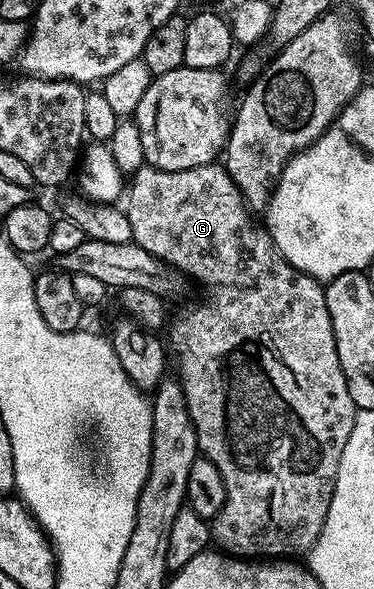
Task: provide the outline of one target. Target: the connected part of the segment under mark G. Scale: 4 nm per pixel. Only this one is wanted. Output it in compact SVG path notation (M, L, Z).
M216 162L208 163L202 167L196 167L190 171L164 171L158 167L143 166L138 171L133 172L127 183L127 199L129 195L129 204L124 204L123 210L126 217L131 221L131 233L133 234L133 242L140 245L143 249L147 249L147 253L151 253L155 257L159 257L159 261L163 261L167 265L174 267L176 271L182 271L184 275L189 276L194 284L202 283L205 286L206 303L201 303L198 307L193 307L190 311L185 311L177 320L168 328L170 344L177 343L177 371L181 381L181 388L187 397L187 407L191 413L191 419L195 425L195 433L197 434L197 449L204 458L211 460L219 469L219 474L223 477L223 485L227 489L227 497L223 501L223 509L219 509L217 516L211 520L211 539L214 544L222 552L228 553L234 557L297 557L300 553L308 552L313 542L319 537L319 533L323 529L323 521L327 521L327 509L331 505L331 497L333 496L333 486L337 480L337 470L339 469L339 457L343 457L343 445L347 445L347 437L351 437L351 429L355 425L355 417L358 413L358 407L351 401L351 393L347 389L347 377L341 368L339 361L339 353L335 345L335 333L333 332L333 322L331 321L331 313L327 309L327 301L325 300L325 287L322 280L312 279L307 273L303 273L299 269L295 269L283 257L283 253L277 251L275 241L270 237L268 230L260 222L257 223L252 219L251 208L246 203L244 197L239 193L239 189L235 185L235 181L231 181L231 177L225 172L224 166L218 165Z

